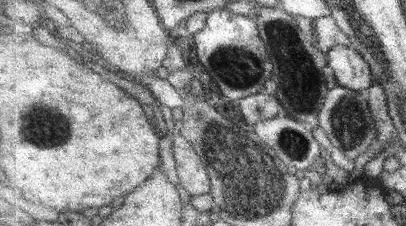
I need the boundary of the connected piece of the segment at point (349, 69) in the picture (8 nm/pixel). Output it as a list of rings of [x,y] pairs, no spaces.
[[[333,46],[327,58],[337,84],[359,91],[367,90],[374,84],[370,63],[352,46]]]

